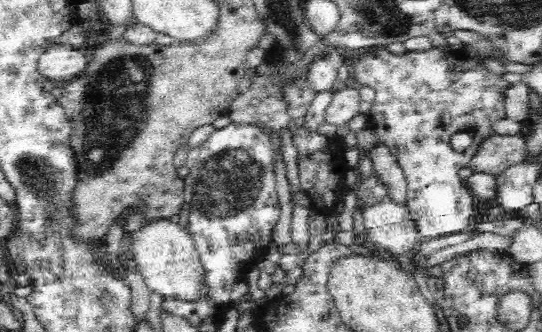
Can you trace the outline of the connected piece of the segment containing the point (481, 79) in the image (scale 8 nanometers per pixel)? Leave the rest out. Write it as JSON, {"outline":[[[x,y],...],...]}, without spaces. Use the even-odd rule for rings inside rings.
{"outline":[[[376,46],[357,59],[351,71],[353,81],[359,87],[371,87],[375,99],[367,114],[368,126],[373,133],[399,161],[407,180],[406,201],[411,210],[411,217],[417,225],[424,241],[447,237],[469,231],[471,219],[478,212],[475,199],[467,189],[466,182],[458,175],[459,170],[468,167],[481,143],[491,136],[495,123],[506,119],[505,97],[510,84],[502,76],[483,66],[481,60],[463,57],[460,52],[429,49],[429,51],[406,51],[397,55],[386,48]],[[456,133],[470,134],[473,142],[465,151],[455,151],[450,138]]]}

